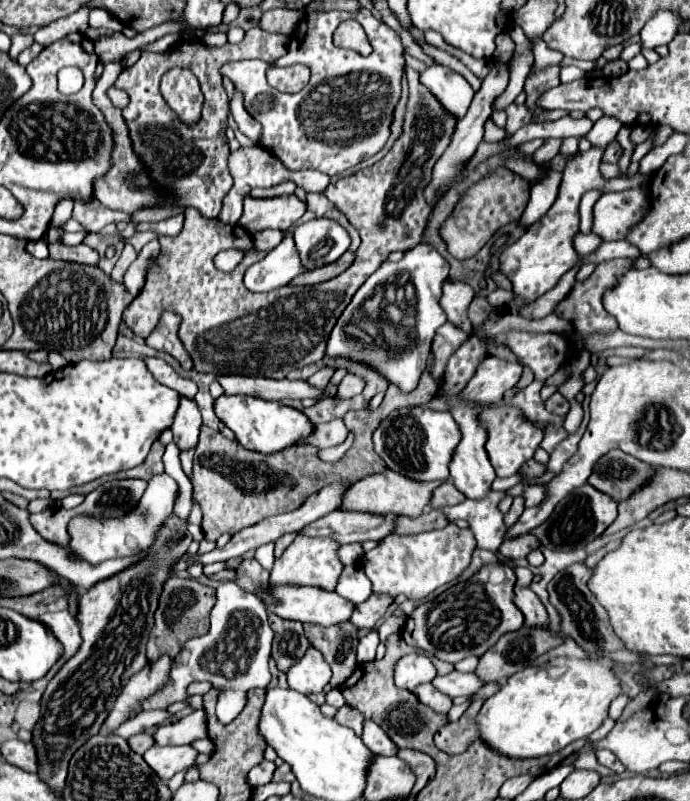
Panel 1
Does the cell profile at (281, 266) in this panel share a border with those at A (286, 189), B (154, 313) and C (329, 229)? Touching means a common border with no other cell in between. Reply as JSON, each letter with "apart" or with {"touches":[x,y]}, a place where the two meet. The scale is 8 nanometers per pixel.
{"A":"apart","B":{"touches":[256,291]},"C":{"touches":[298,252]}}

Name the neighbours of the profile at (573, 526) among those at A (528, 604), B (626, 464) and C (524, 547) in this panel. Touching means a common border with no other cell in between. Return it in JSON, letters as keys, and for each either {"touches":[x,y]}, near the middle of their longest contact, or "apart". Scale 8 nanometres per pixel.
{"A":"apart","B":{"touches":[602,491]},"C":{"touches":[537,538]}}

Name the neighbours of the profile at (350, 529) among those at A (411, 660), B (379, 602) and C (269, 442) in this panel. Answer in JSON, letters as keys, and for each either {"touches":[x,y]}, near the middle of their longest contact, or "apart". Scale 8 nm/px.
{"A":"apart","B":"apart","C":"apart"}

